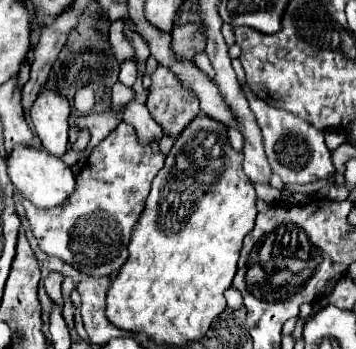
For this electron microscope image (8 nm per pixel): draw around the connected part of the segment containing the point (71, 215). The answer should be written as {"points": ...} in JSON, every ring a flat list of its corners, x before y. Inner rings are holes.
{"points":[[120,123,98,147,92,149,76,179,76,191,70,195,70,201,44,211,20,197,40,249,86,275,116,275,128,257,126,247,132,229,138,223,150,185,162,169,164,159,166,155,160,151,158,143,138,143,134,127]]}

